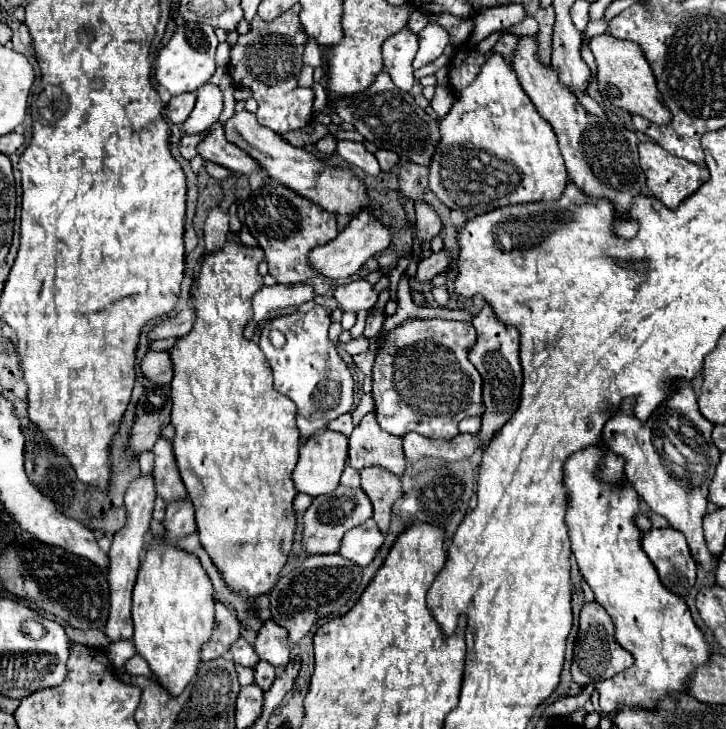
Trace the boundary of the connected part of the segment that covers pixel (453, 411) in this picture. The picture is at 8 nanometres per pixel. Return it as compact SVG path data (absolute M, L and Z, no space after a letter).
M409 318L403 324L399 324L395 330L385 334L385 342L379 344L377 356L375 356L375 366L373 366L373 400L375 400L375 414L379 426L395 436L405 436L407 432L417 432L427 438L437 438L437 440L453 440L459 434L459 422L467 416L483 416L483 380L475 366L469 362L467 354L473 348L477 340L477 332L471 322L453 322L453 320L441 320L441 318Z

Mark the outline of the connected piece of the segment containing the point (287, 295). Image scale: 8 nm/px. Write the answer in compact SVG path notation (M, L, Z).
M273 284L263 286L253 296L253 319L245 328L247 340L257 340L255 335L256 326L269 316L273 310L287 310L293 306L299 306L303 302L313 300L313 288L305 284Z

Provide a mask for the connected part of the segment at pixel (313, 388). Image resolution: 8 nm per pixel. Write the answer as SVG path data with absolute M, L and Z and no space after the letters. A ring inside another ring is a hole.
M315 306L307 314L289 314L283 318L277 318L269 322L263 332L261 332L261 350L267 356L271 368L273 368L273 378L275 378L275 388L291 398L297 406L297 426L301 436L313 436L315 432L321 432L327 428L331 420L337 416L351 412L353 410L353 376L347 370L345 362L341 360L335 344L329 340L327 330L329 330L329 316L323 306ZM269 330L279 330L285 336L285 346L281 350L273 348L269 340Z

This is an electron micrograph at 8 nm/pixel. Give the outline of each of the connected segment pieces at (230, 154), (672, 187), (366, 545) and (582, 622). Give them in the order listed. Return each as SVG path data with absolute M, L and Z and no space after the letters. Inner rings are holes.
M215 124L215 128L211 128L211 132L199 142L197 154L203 160L215 162L215 164L219 164L231 172L251 174L253 170L259 170L259 164L255 160L251 160L251 156L247 156L235 144L229 144L225 140L223 124Z
M651 140L639 144L639 158L641 158L641 168L645 172L645 178L647 178L649 192L655 198L659 198L667 208L677 208L685 198L689 198L701 184L709 180L709 170L705 166L697 166L697 164L691 164L689 160L677 158Z
M367 520L365 524L355 526L345 534L339 554L365 568L371 564L381 544L383 544L383 534L379 532L375 520Z
M587 602L581 610L579 618L579 634L573 650L573 662L571 662L571 674L573 680L581 686L597 684L599 680L607 680L625 668L633 664L633 656L629 652L623 652L623 648L615 642L615 626L611 616L597 604L597 602Z

